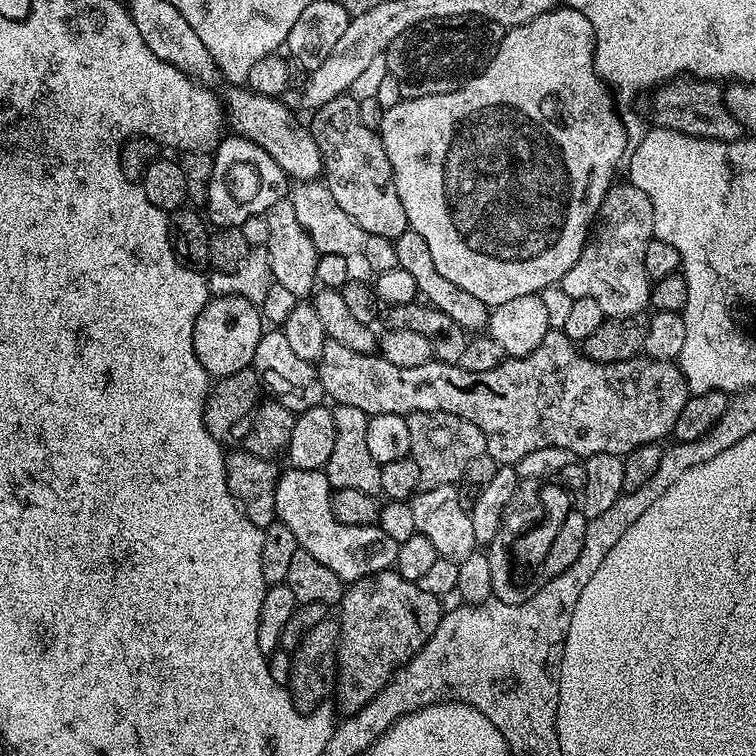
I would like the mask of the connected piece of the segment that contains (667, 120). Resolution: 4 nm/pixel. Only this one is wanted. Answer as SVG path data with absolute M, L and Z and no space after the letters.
M677 78L661 84L651 93L655 123L662 128L685 132L707 140L739 140L740 123L734 118L724 101L724 88L715 80Z

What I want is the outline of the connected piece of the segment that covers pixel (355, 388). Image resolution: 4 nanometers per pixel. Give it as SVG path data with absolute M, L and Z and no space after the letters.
M550 330L546 334L546 338L542 338L542 342L537 348L534 349L530 354L526 354L525 356L514 356L511 358L506 358L496 367L494 370L482 370L482 374L474 374L470 370L462 370L459 364L444 364L442 361L438 359L433 359L430 362L426 362L422 366L406 366L403 368L402 366L394 366L394 362L386 362L386 358L382 358L379 354L373 354L371 352L367 352L366 354L358 354L358 350L349 350L347 346L340 345L339 342L334 342L333 340L328 339L326 343L322 346L322 354L320 355L320 359L315 361L316 365L316 373L318 374L318 378L322 382L322 390L324 391L325 397L333 405L341 404L342 406L354 406L357 410L362 410L367 416L377 416L378 414L398 414L399 416L408 416L411 412L449 412L450 414L454 414L458 418L466 418L466 422L474 422L474 426L478 426L478 430L482 430L482 434L486 438L486 446L488 447L486 455L490 458L494 458L496 460L497 465L500 466L515 466L519 460L522 458L526 458L526 454L530 454L530 450L542 450L546 446L558 446L559 448L565 448L567 452L572 453L573 457L576 458L587 458L589 456L593 456L594 454L602 454L605 452L606 454L614 454L618 457L625 457L628 453L634 451L638 446L646 446L647 444L654 444L660 441L663 441L663 436L666 438L672 436L672 427L674 426L674 422L678 422L678 414L682 414L682 406L686 406L686 402L689 398L688 387L686 386L686 382L684 381L684 375L680 373L680 365L679 363L670 361L670 360L653 360L643 354L630 359L623 360L622 362L614 362L613 364L600 364L597 360L592 360L590 357L585 356L583 351L578 350L577 345L567 336L563 330Z

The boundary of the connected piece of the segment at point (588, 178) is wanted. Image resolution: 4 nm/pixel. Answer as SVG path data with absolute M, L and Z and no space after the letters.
M557 6L546 14L538 14L538 18L530 22L507 29L499 37L496 52L486 70L479 72L473 80L467 80L458 90L426 98L401 98L398 106L383 109L381 116L384 117L378 123L380 141L386 150L386 158L390 158L392 184L398 190L398 198L402 198L402 210L406 210L408 226L422 234L426 247L430 249L430 258L434 258L438 274L454 282L458 290L474 294L474 298L478 298L483 304L495 306L514 298L534 296L543 288L559 285L570 266L578 262L602 202L617 179L616 167L619 164L621 167L629 151L630 137L624 128L622 116L616 113L618 104L613 93L596 73L595 53L596 39L590 26L590 18L573 8Z

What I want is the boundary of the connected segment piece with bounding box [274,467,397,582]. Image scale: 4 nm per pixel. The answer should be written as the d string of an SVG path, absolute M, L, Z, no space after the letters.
M285 467L281 471L276 489L276 520L290 526L297 545L304 548L322 566L334 570L338 578L345 582L355 582L373 576L379 572L387 572L396 562L396 543L386 530L376 524L370 526L342 526L338 518L334 518L334 510L330 510L334 489L328 485L328 479L323 470L298 470Z

